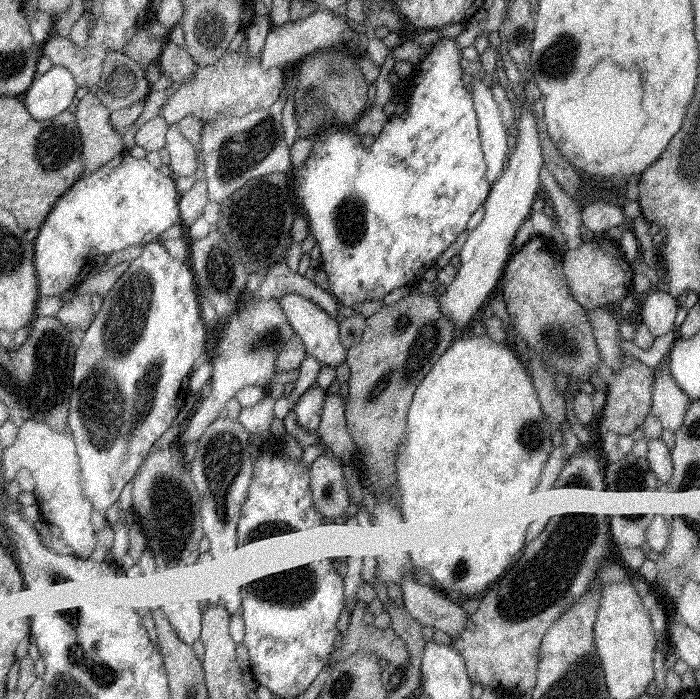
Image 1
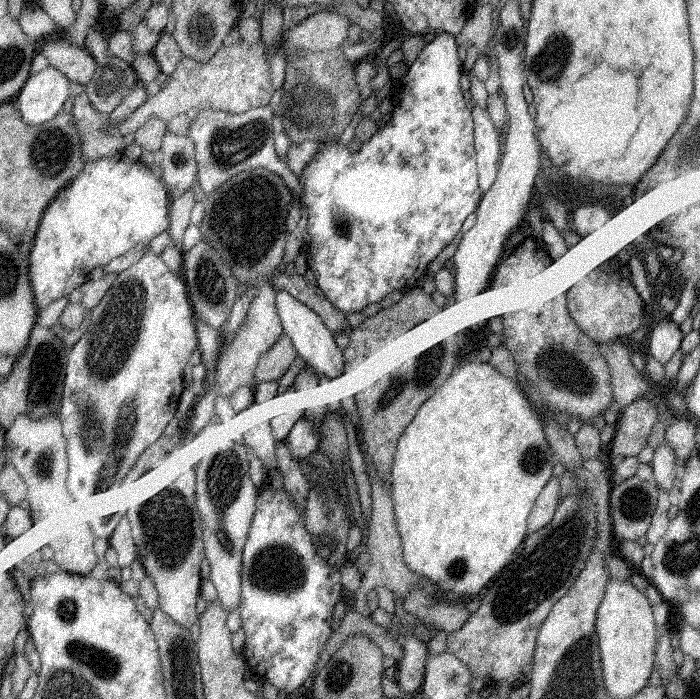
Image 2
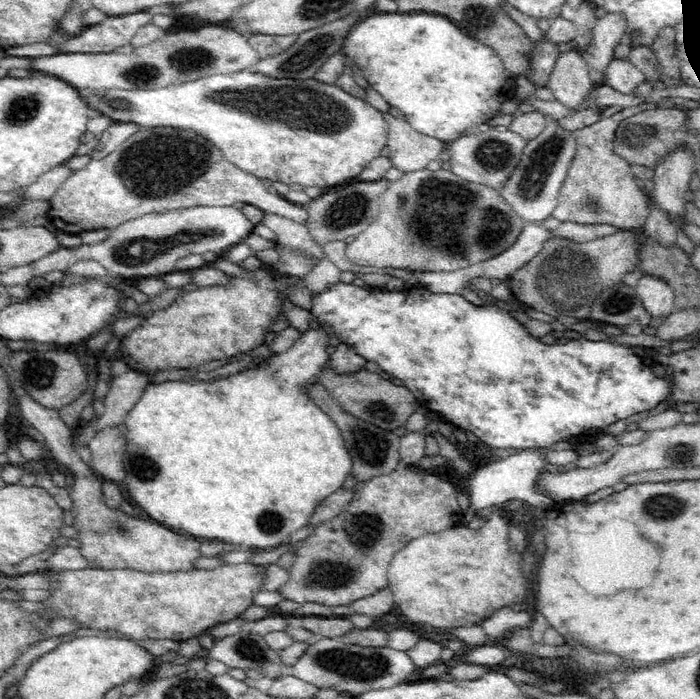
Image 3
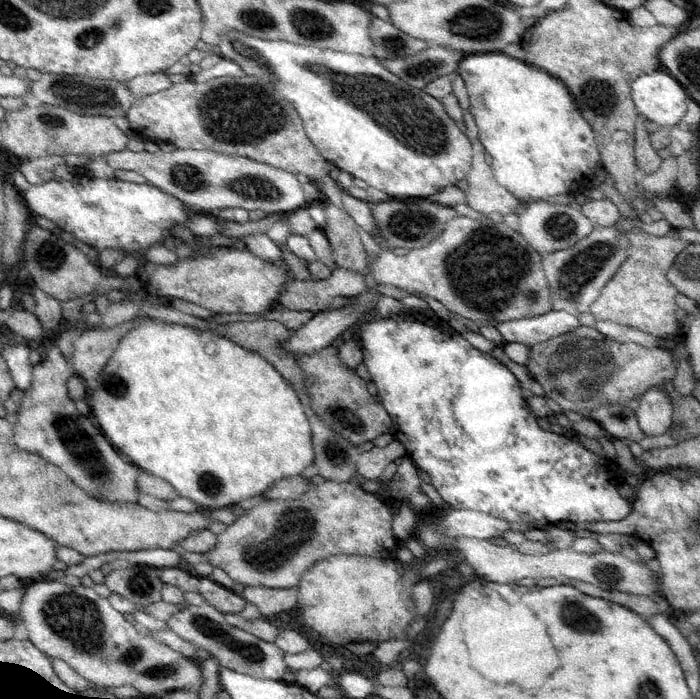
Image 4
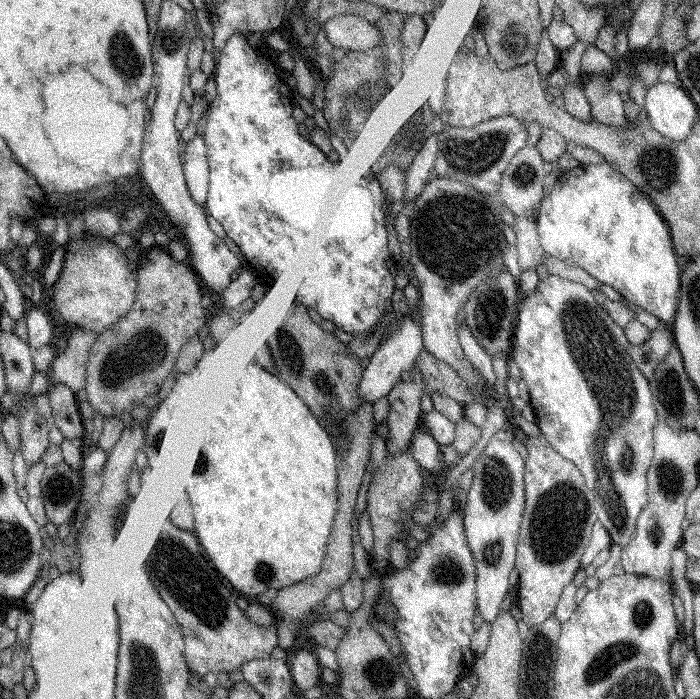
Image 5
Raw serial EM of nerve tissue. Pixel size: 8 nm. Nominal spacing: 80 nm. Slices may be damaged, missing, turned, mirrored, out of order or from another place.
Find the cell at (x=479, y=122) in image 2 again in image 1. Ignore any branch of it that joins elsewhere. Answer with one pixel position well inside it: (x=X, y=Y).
(x=494, y=139)

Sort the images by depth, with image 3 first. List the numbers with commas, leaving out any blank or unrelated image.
3, 4, 5, 2, 1

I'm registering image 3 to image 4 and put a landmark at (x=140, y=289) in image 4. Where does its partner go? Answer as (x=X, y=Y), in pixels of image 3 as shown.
(x=133, y=375)

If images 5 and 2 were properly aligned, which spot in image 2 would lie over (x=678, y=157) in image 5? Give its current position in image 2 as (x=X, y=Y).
(x=27, y=145)

